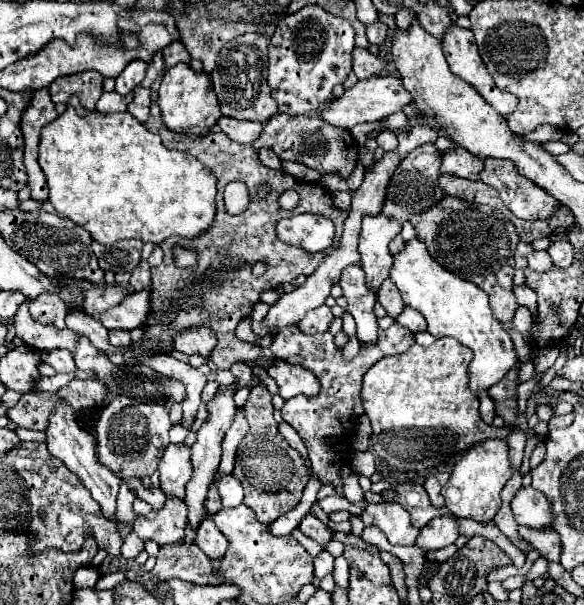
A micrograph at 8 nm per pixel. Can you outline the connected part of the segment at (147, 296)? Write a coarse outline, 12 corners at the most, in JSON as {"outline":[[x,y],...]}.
{"outline":[[151,288],[99,316],[105,328],[133,330],[149,318]]}

